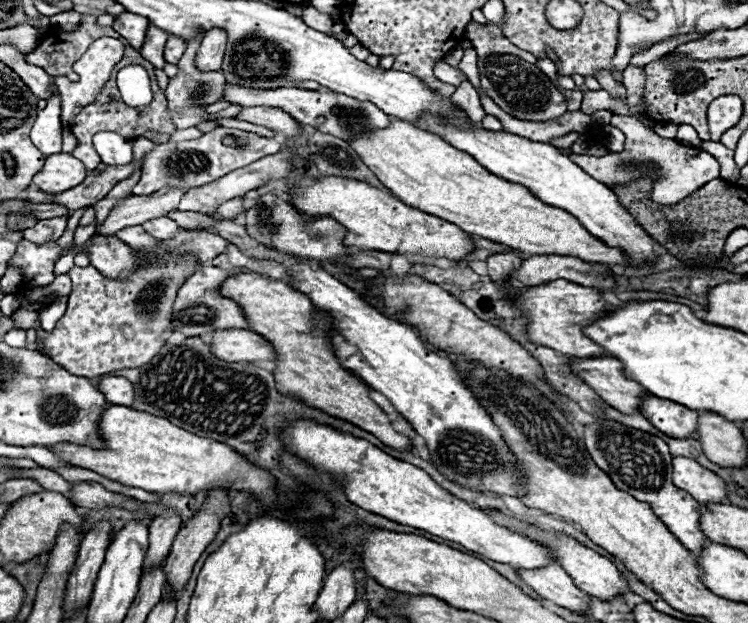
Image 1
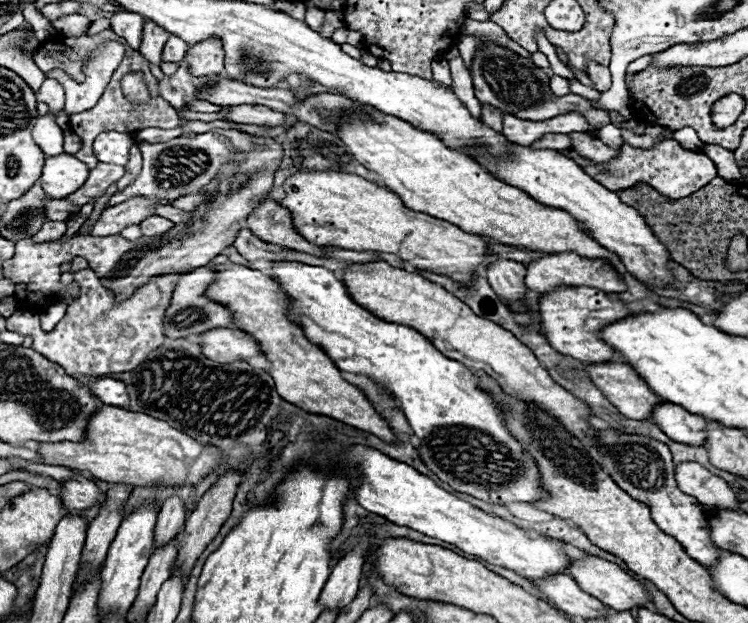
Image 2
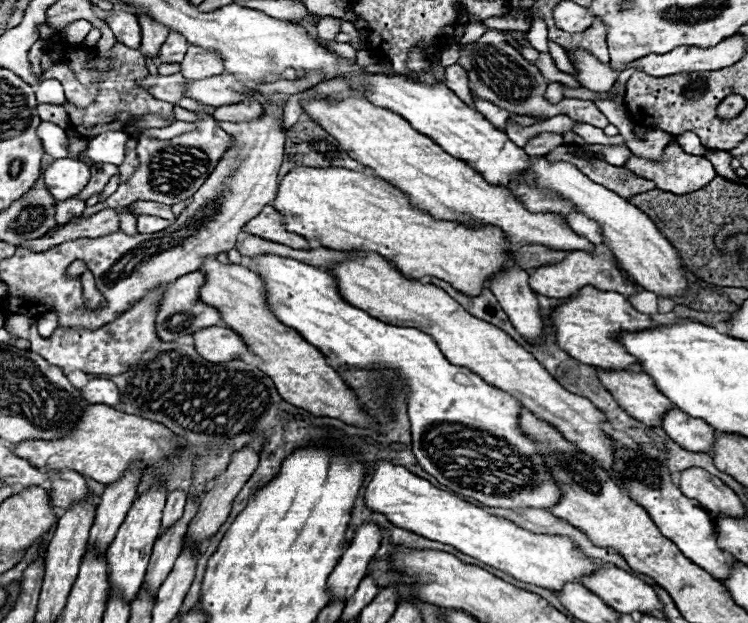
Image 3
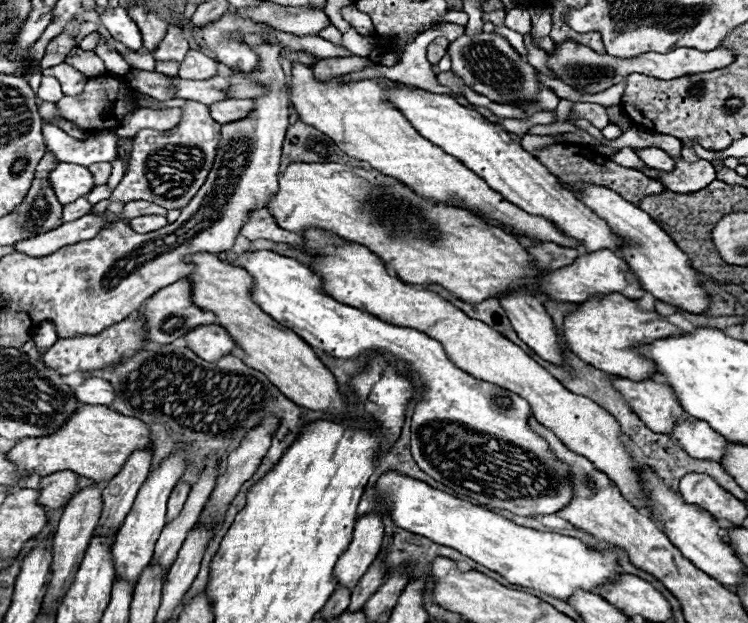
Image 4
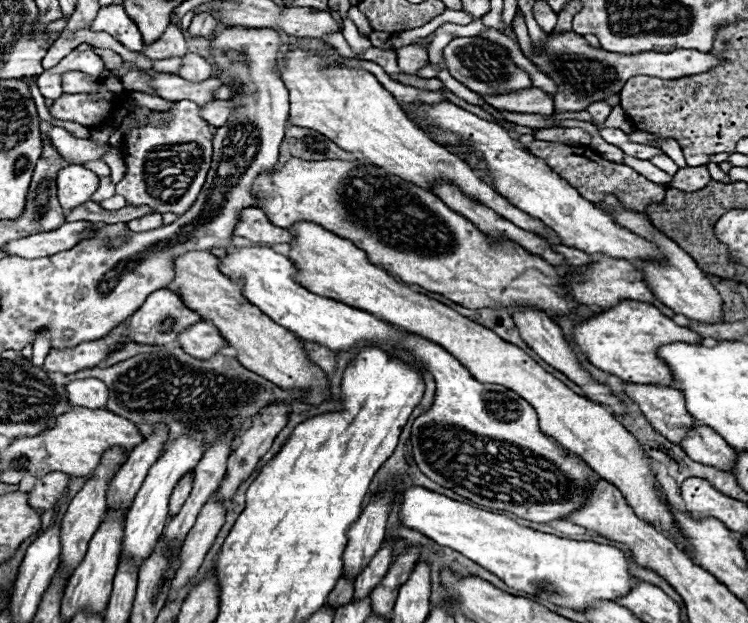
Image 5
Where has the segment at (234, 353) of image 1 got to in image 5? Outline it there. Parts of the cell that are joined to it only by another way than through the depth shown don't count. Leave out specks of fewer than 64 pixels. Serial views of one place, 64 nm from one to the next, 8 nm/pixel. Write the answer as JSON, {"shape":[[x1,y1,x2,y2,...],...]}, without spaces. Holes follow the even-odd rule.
{"shape":[[198,322,178,332,176,342,182,346,186,354,206,360,220,350,220,346,224,344,224,338,216,332,216,328,210,322]]}

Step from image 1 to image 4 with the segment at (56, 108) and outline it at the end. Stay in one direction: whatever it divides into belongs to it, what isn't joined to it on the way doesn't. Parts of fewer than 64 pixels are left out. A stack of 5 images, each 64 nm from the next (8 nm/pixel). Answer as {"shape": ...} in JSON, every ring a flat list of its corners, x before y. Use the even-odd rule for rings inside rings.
{"shape":[[42,76,40,88,38,88,38,96,44,102,56,102,58,98,62,98,62,90,60,90,58,80,54,76],[46,124,42,128,44,140,48,150,58,158,58,162,70,162,88,166,94,162,112,162,118,158,118,140,116,134,102,134,102,136,90,136,90,140,76,140,68,136,58,126]]}

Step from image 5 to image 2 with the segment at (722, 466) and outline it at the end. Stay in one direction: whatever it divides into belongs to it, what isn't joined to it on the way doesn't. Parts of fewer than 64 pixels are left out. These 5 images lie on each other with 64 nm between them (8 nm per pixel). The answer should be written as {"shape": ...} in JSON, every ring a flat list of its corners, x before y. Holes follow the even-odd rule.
{"shape":[[664,402,662,406,654,408,652,418,674,442,688,446,704,446,706,442,706,420,696,418,694,414,686,414,682,406]]}

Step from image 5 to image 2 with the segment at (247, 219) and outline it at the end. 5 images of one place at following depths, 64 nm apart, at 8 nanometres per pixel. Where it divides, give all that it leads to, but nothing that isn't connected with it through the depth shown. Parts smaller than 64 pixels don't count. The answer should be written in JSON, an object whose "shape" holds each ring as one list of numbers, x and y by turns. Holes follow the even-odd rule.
{"shape":[[270,198,266,202,262,202,262,206,258,206,254,210,254,214,248,216,246,228,264,242,286,246,286,248,292,248,298,252,318,256,318,254,324,254,326,250,332,250,326,246,314,246,304,236,300,236,292,228,290,212,282,206,278,206,278,202,270,200]]}

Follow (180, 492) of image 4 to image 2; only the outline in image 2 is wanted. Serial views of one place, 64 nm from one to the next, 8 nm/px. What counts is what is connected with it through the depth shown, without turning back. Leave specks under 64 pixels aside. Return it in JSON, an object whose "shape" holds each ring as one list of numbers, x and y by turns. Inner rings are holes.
{"shape":[[170,496,160,508,160,516,154,528,154,546,162,546,170,542,184,526,184,520,186,520,186,510,182,498]]}

